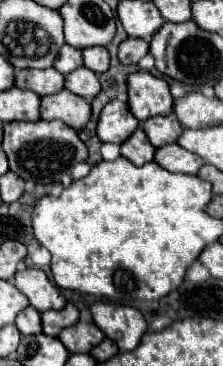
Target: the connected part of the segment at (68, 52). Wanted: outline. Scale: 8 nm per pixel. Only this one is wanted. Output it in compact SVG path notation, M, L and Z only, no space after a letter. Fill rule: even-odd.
M65 44L61 46L61 52L57 54L57 60L53 60L53 66L61 72L61 74L67 74L67 72L73 72L75 68L81 68L83 66L83 56L81 56L81 50Z

